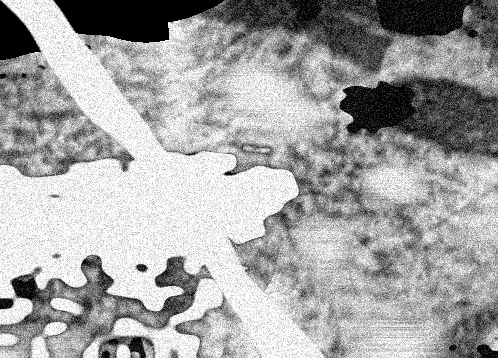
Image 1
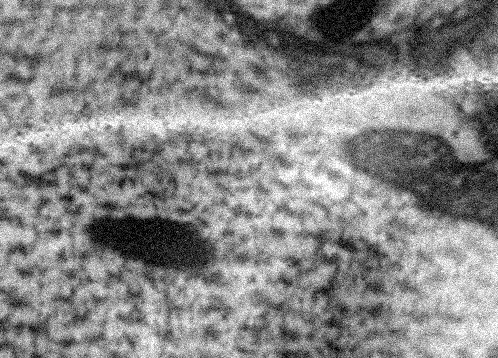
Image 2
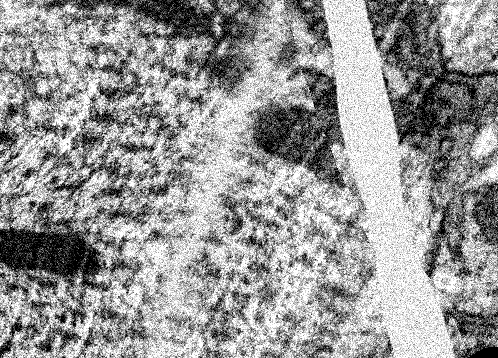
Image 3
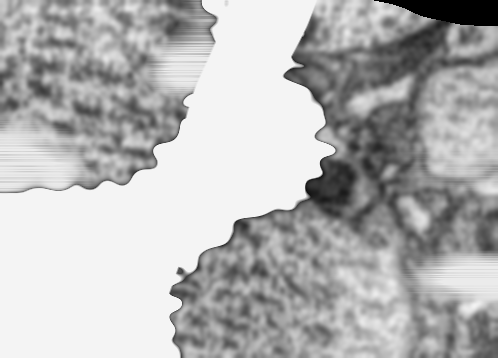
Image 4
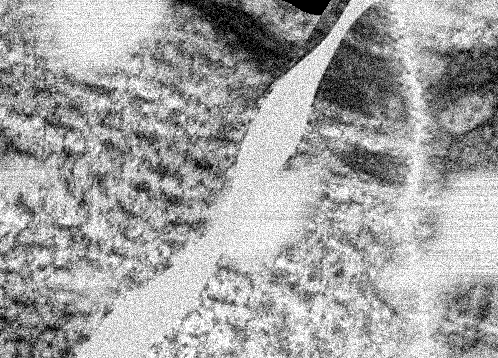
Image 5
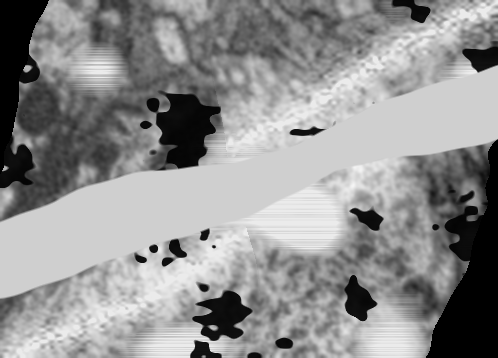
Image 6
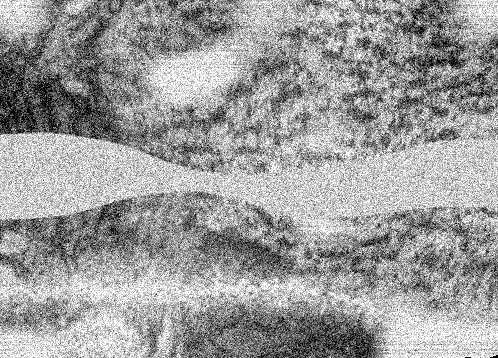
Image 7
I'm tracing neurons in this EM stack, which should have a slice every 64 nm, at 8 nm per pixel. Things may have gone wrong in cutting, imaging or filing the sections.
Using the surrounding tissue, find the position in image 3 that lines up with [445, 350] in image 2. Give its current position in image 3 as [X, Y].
[361, 332]

